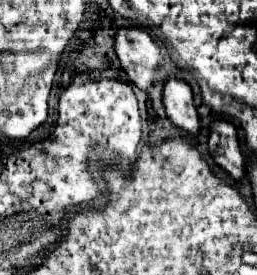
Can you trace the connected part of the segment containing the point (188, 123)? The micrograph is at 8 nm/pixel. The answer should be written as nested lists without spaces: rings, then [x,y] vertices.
[[[170,78],[164,86],[164,106],[170,122],[184,130],[188,136],[198,136],[200,118],[192,100],[192,90],[184,80]]]

